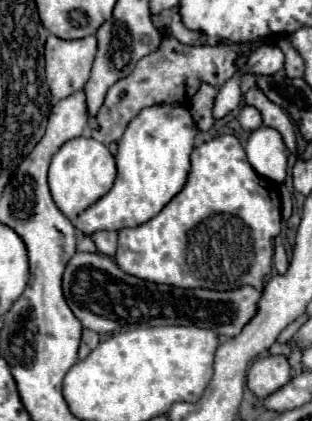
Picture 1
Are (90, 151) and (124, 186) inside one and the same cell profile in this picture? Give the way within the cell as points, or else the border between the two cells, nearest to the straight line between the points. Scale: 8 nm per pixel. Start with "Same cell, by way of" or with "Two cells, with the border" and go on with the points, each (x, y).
Two cells, with the border (74, 222), (76, 222), (77, 217), (84, 210), (87, 210), (112, 189), (117, 176), (115, 155)

